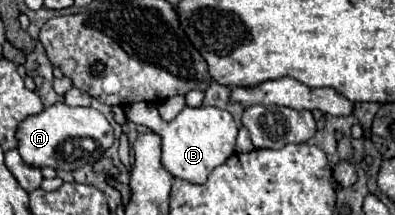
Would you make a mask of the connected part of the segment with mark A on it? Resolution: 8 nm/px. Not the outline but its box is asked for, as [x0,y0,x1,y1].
[16,103,114,171]

